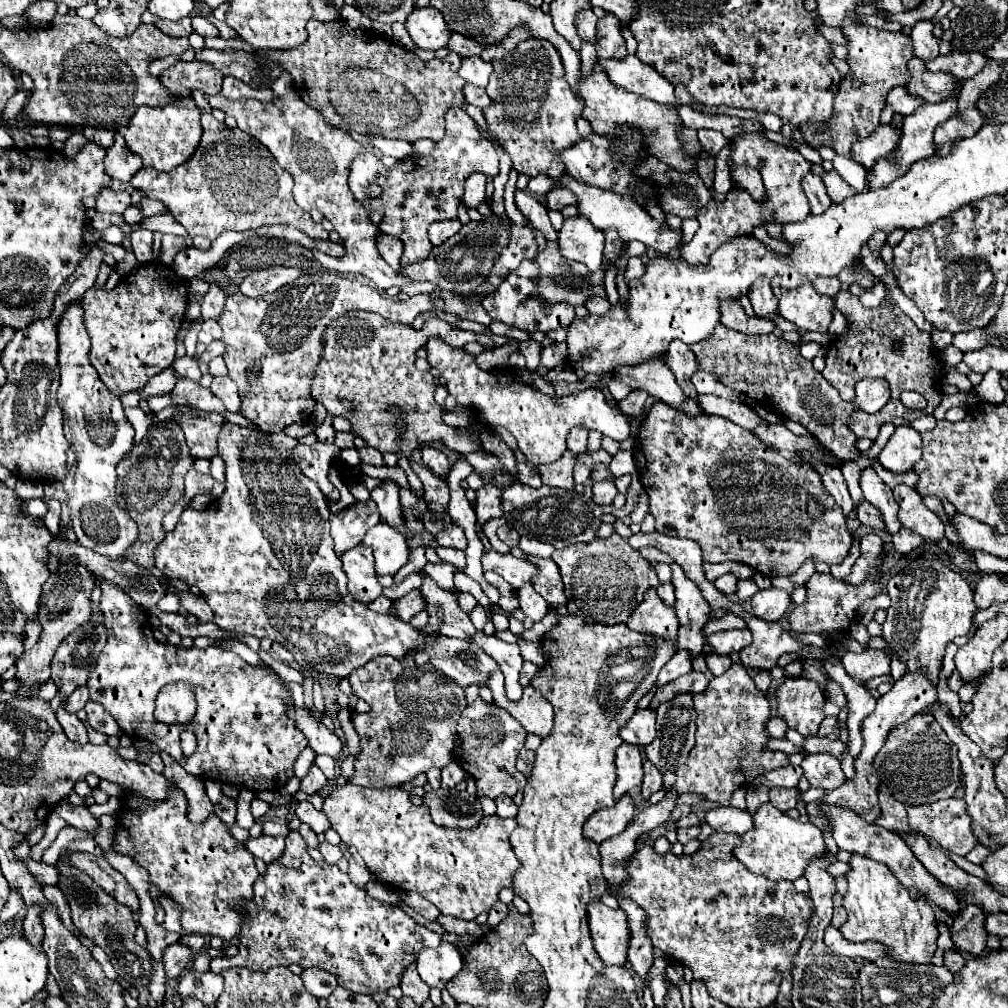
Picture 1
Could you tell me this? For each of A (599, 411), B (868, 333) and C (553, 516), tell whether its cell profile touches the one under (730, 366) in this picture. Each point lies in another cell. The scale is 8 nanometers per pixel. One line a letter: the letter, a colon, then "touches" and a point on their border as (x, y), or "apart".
A: apart
B: touches (835, 388)
C: apart

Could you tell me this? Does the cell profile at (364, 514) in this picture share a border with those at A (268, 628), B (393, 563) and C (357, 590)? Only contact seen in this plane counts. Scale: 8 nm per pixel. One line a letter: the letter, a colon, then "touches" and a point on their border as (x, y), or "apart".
A: touches (332, 538)
B: touches (367, 531)
C: touches (349, 548)

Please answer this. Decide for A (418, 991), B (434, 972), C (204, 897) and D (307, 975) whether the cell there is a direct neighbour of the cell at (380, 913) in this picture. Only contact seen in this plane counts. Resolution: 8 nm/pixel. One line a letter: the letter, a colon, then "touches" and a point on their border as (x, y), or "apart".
A: touches (403, 972)
B: touches (427, 947)
C: touches (242, 923)
D: touches (326, 971)

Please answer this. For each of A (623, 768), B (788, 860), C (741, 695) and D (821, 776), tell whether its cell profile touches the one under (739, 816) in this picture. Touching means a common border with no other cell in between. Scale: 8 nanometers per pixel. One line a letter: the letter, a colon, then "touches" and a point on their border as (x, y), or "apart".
A: apart
B: touches (751, 827)
C: touches (720, 805)
D: apart

